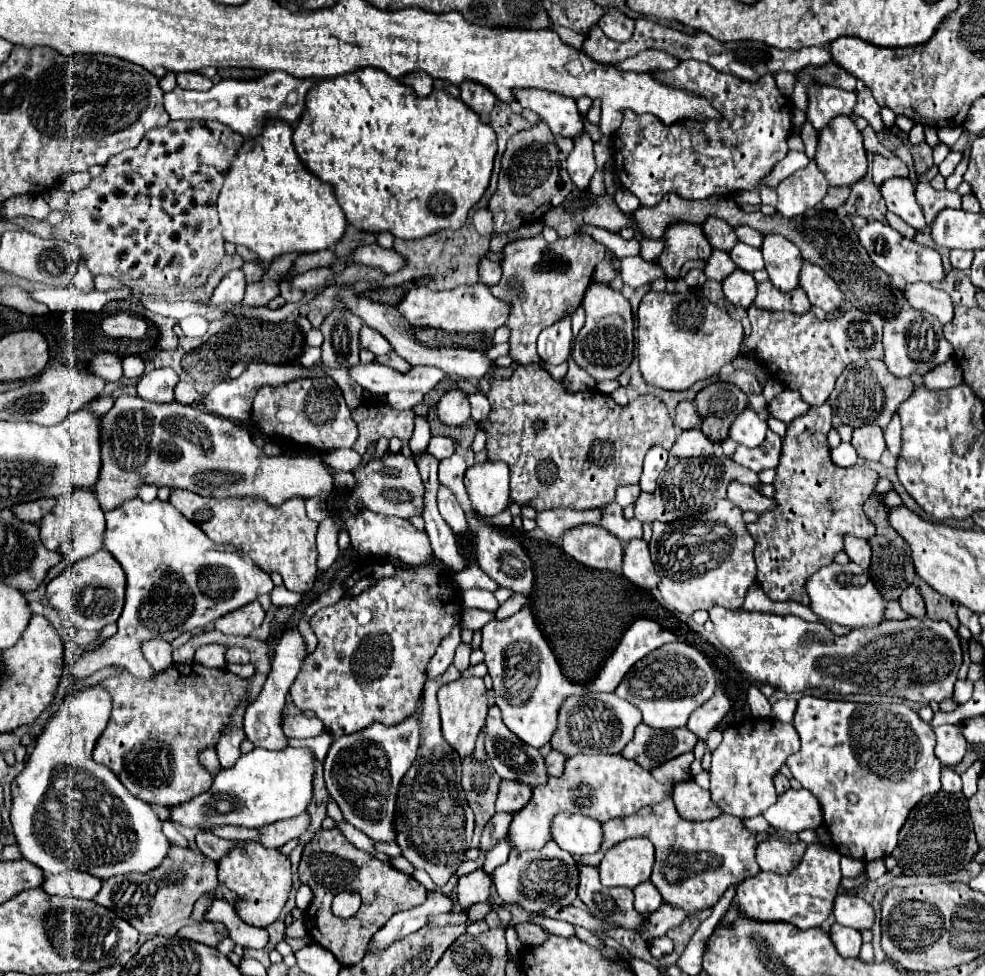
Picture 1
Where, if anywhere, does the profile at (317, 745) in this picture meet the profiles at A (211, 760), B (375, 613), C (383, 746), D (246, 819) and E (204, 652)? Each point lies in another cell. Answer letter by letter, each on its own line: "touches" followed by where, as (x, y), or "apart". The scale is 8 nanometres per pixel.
A: apart
B: touches (330, 733)
C: touches (328, 749)
D: touches (308, 748)
E: apart

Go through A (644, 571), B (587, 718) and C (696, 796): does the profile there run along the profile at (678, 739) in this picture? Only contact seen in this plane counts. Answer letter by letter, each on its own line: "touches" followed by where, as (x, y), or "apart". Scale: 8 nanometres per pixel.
A: apart
B: touches (632, 737)
C: apart

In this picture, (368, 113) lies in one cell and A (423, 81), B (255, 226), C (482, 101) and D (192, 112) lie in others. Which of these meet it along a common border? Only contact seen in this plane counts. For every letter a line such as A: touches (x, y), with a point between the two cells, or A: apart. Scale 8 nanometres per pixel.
A: touches (414, 90)
B: touches (318, 176)
C: touches (472, 108)
D: touches (305, 102)

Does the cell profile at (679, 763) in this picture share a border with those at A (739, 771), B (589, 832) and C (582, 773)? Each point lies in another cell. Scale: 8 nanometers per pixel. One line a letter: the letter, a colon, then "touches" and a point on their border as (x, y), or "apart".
A: apart
B: apart
C: touches (658, 780)

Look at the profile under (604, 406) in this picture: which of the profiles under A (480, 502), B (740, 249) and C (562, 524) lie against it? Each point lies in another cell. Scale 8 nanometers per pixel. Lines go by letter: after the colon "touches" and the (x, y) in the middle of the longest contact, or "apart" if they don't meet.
A: touches (509, 474)
B: apart
C: touches (569, 508)

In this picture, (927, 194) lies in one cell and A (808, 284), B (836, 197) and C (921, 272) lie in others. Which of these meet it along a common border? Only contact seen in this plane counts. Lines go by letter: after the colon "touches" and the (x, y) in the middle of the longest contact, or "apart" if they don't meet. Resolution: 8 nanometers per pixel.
A: apart
B: apart
C: apart

